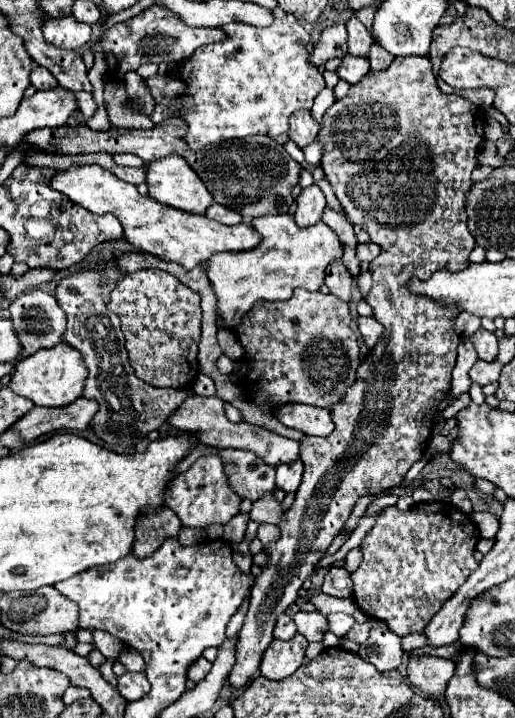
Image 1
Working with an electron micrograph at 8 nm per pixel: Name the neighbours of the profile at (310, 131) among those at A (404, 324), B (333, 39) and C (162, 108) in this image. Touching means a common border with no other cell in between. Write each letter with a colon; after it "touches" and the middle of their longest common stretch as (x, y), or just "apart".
A: touches (318, 131)
B: apart
C: touches (291, 115)

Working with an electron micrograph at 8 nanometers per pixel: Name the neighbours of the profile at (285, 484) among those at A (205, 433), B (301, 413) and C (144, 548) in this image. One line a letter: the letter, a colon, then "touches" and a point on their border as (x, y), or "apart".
A: touches (287, 463)
B: apart
C: apart

